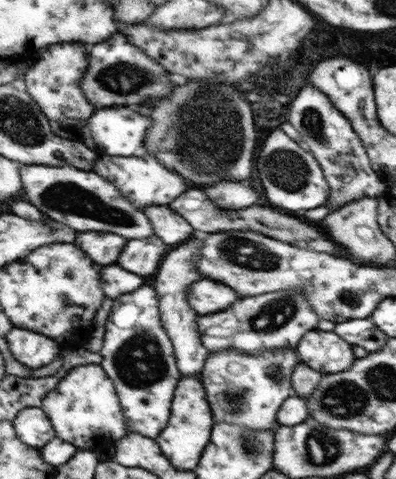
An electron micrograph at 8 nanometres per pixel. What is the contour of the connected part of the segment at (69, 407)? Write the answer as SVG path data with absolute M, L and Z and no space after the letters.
M101 364L76 366L42 399L41 408L50 419L56 437L80 450L90 450L99 441L116 443L127 434L128 424L116 393L113 381Z

